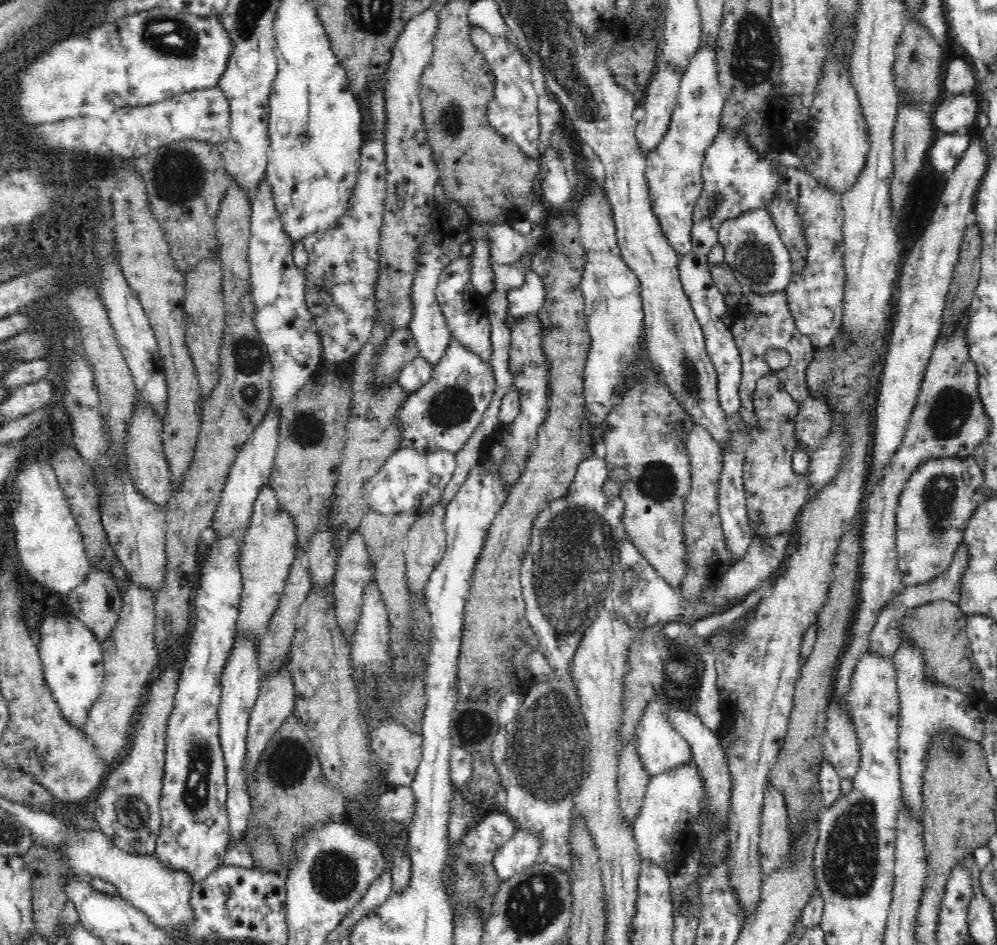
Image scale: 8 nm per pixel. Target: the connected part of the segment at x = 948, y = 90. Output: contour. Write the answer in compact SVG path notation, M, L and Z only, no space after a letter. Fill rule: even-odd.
M962 58L950 61L943 73L944 96L951 97L961 93L975 92L978 85L975 73L975 69L971 68Z

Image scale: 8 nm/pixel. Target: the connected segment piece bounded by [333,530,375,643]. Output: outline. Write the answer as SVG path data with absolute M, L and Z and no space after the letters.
M354 530L340 547L337 572L333 580L333 593L335 596L335 613L339 628L343 636L350 643L356 634L356 624L363 605L364 590L374 578L373 563L370 561L370 554L366 548L366 541L358 530Z

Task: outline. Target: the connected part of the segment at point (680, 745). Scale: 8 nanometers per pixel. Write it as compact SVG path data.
M658 692L650 702L637 724L636 739L638 739L638 755L643 762L646 773L651 777L666 773L674 768L685 766L693 760L691 746L688 741L670 724L667 718L668 699L664 692Z

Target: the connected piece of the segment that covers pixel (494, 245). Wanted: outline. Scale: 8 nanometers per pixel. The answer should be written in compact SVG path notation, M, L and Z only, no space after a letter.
M494 224L488 232L491 260L500 264L514 264L528 252L536 249L544 236L544 227L534 229L528 235L514 231L511 225Z

